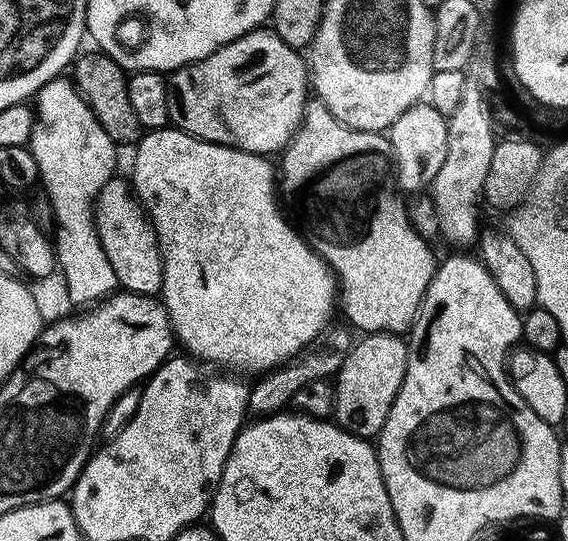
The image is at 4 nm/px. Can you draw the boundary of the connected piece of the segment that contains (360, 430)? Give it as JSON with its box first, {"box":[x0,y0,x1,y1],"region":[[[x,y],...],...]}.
{"box":[334,334,408,440],"region":[[[364,334],[361,339],[343,355],[340,371],[334,378],[334,421],[351,434],[372,440],[386,424],[386,416],[398,396],[398,388],[402,388],[402,380],[406,376],[408,344],[400,334]]]}

